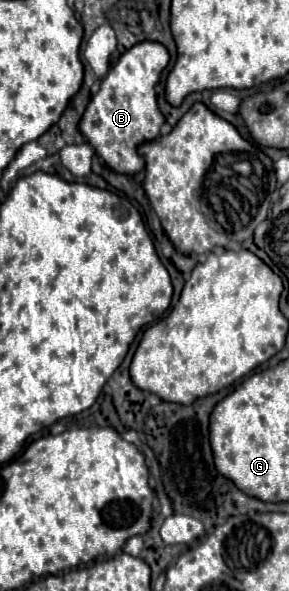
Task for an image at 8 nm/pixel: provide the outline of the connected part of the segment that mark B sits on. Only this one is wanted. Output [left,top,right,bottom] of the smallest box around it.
[79,42,169,174]

